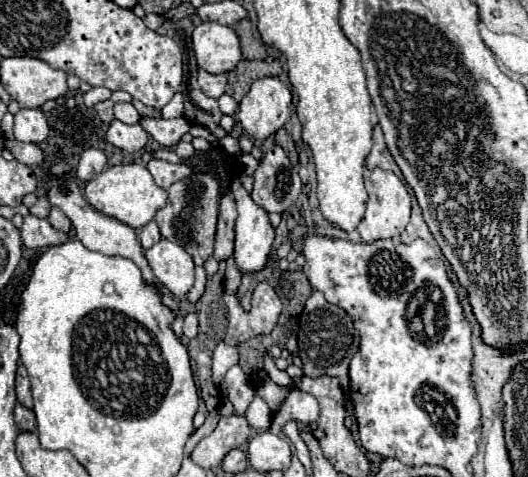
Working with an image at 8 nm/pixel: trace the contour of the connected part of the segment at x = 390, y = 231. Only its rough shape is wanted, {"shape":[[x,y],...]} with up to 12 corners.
{"shape":[[375,168],[365,178],[363,242],[399,236],[411,196],[393,172]]}

